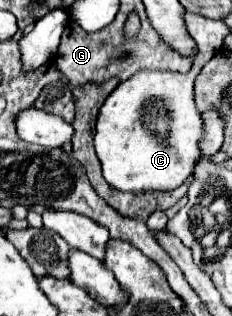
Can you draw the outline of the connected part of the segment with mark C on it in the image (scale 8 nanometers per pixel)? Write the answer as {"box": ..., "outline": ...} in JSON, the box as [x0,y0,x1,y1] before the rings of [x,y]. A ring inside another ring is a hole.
{"box":[93,60,205,192],"outline":[[[197,60],[197,66],[193,66],[191,72],[187,72],[187,74],[171,74],[171,72],[143,70],[143,72],[137,72],[133,78],[121,82],[119,88],[109,94],[109,100],[105,100],[105,104],[101,106],[101,112],[99,112],[99,118],[97,118],[97,124],[95,126],[96,133],[93,139],[96,154],[99,156],[101,164],[103,164],[103,178],[107,180],[109,186],[113,186],[113,188],[117,188],[117,190],[121,190],[121,192],[137,192],[137,190],[175,190],[177,186],[181,186],[181,184],[193,174],[193,168],[195,168],[195,164],[197,164],[197,160],[199,160],[199,140],[203,138],[203,132],[205,132],[205,130],[203,130],[203,120],[201,120],[201,116],[199,116],[199,112],[197,112],[197,108],[195,108],[195,100],[193,100],[193,82],[195,82],[195,76],[199,74],[199,66],[203,66],[203,64]],[[157,100],[161,102],[161,106],[163,106],[163,110],[165,110],[165,116],[167,116],[167,130],[165,130],[165,132],[151,132],[151,130],[145,128],[145,114],[149,114],[149,108],[155,106]]]}

